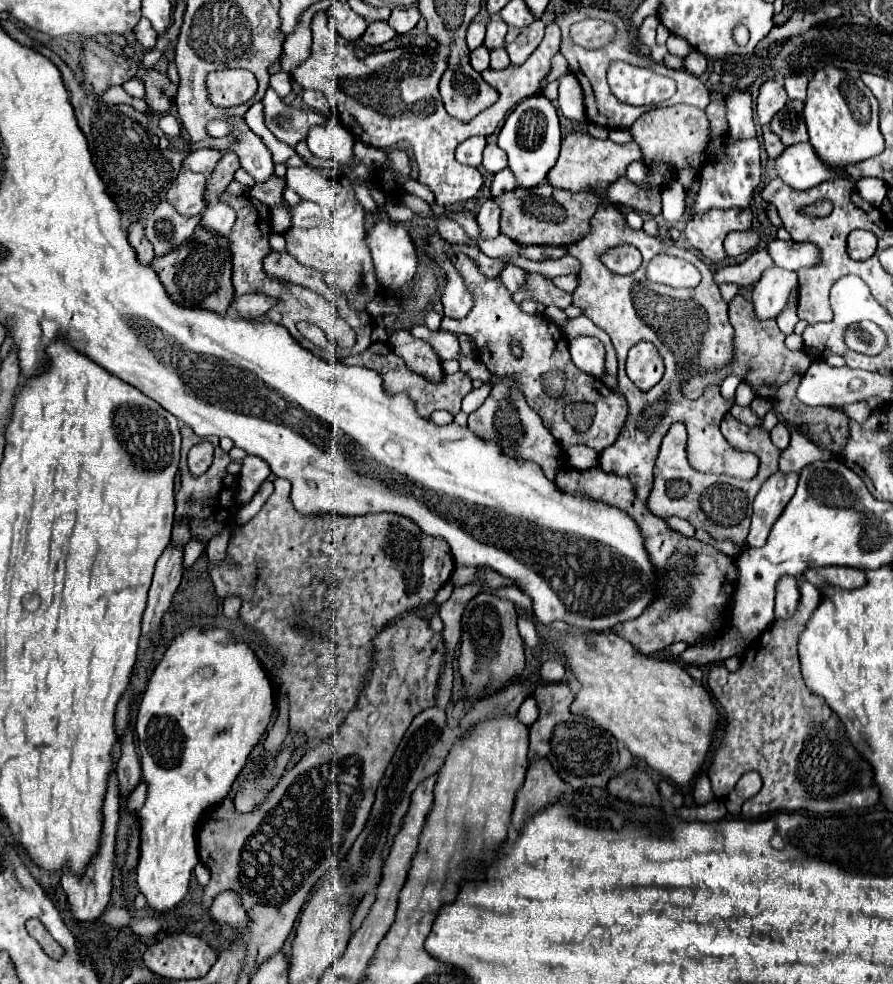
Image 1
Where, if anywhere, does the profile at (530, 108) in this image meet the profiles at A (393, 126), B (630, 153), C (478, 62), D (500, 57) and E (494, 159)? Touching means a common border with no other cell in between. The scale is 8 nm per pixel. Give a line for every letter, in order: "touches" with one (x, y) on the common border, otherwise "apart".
A: touches (521, 101)
B: touches (556, 159)
C: apart
D: apart
E: touches (504, 152)

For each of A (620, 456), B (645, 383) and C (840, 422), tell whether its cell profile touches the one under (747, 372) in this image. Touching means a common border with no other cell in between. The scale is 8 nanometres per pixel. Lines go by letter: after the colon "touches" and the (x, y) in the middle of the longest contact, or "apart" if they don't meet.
A: touches (713, 370)
B: apart
C: touches (786, 382)

